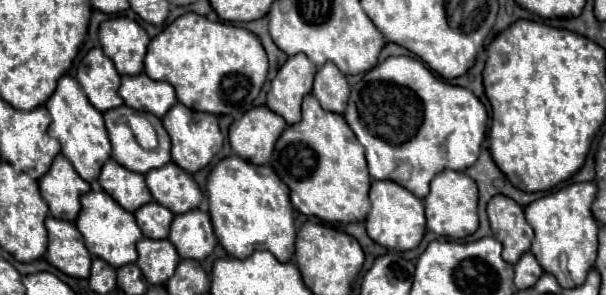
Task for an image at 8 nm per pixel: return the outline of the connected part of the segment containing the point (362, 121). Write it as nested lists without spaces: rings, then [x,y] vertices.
[[[391,56],[385,62],[377,64],[373,70],[369,70],[351,88],[351,98],[343,116],[351,130],[355,132],[357,140],[367,150],[367,164],[371,176],[375,180],[393,178],[403,188],[413,192],[417,198],[427,196],[429,182],[441,170],[451,168],[463,172],[477,160],[489,123],[485,106],[471,90],[443,82],[421,60],[411,56]]]

